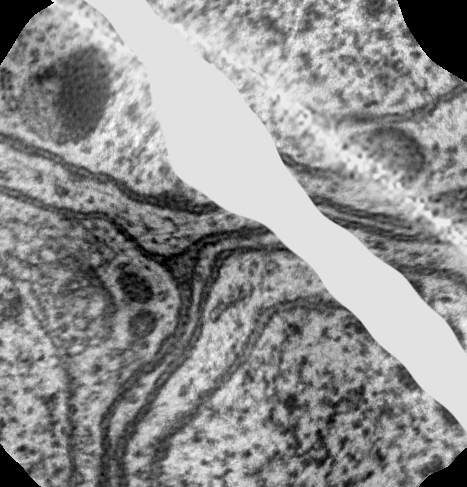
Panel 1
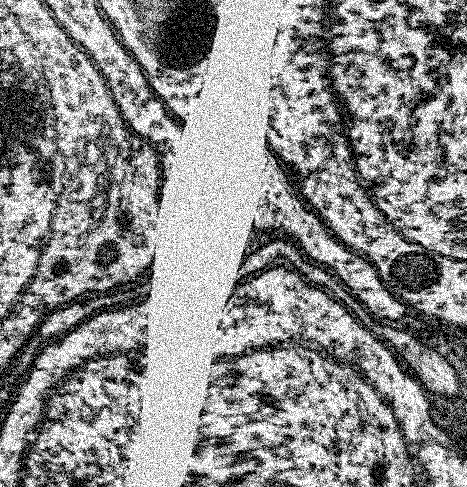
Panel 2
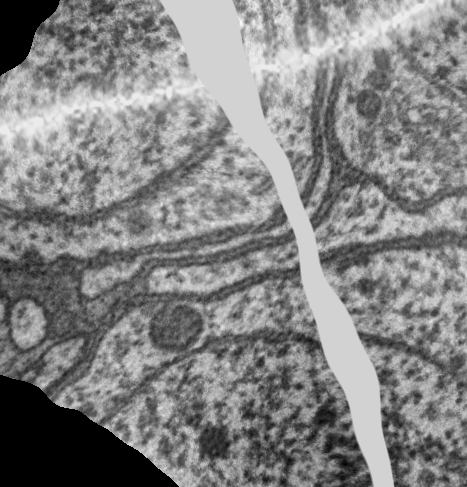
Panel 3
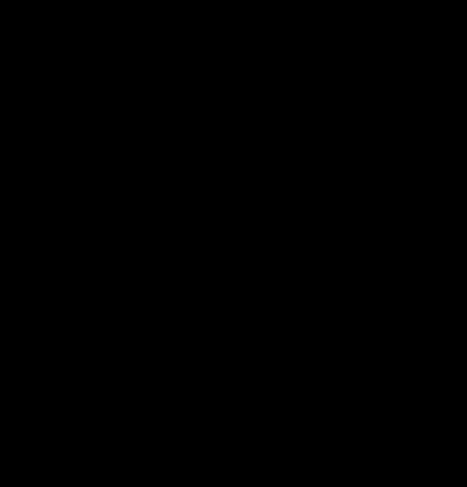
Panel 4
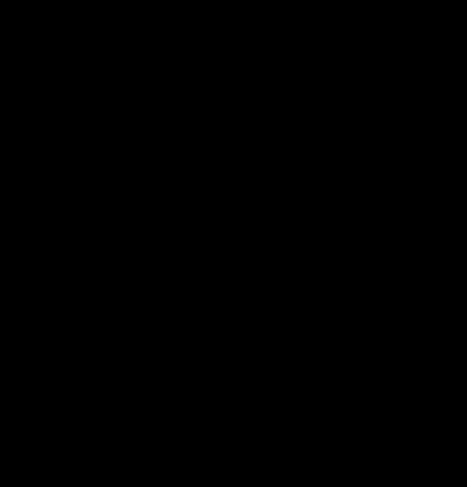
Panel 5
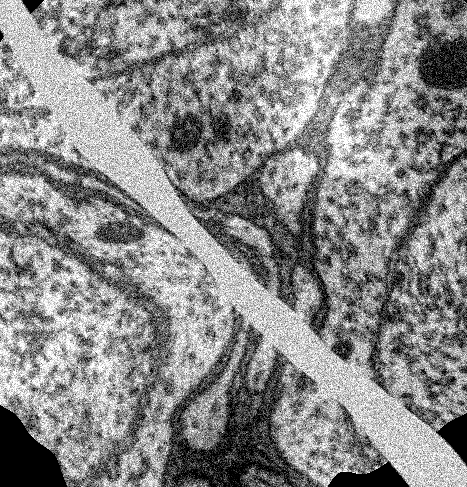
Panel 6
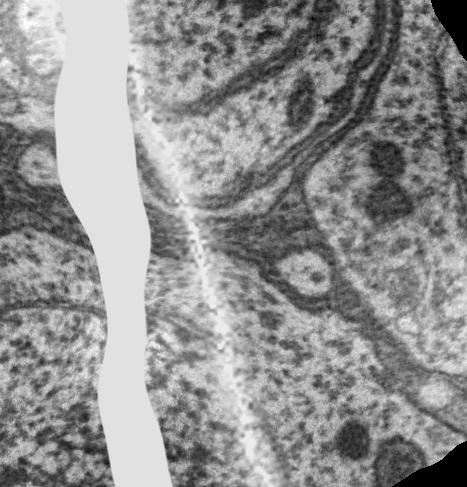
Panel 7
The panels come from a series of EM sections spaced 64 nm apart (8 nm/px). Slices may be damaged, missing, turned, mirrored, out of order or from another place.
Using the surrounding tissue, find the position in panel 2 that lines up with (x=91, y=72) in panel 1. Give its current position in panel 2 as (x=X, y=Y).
(x=202, y=21)

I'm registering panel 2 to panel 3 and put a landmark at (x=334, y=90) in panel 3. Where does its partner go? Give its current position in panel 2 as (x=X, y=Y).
(x=113, y=296)

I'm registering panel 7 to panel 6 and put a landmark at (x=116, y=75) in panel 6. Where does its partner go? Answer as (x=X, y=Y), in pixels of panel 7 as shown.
(x=440, y=100)

